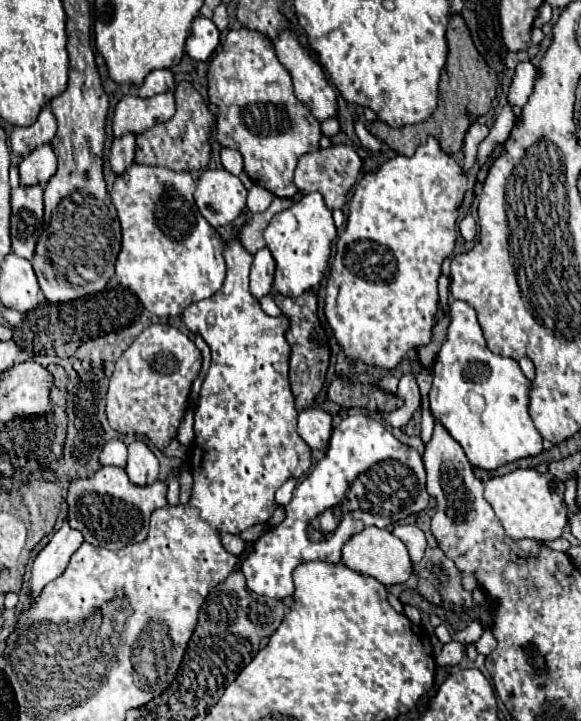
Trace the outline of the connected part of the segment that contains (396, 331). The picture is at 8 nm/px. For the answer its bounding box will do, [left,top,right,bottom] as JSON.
[325,137,467,369]

